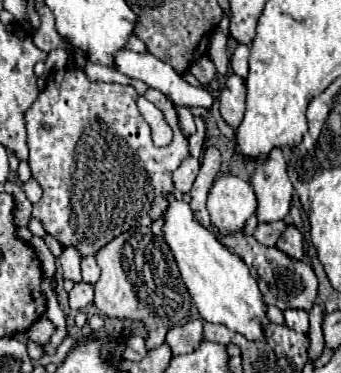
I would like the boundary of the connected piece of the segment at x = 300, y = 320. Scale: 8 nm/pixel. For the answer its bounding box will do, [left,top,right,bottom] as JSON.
[285,309,309,333]

